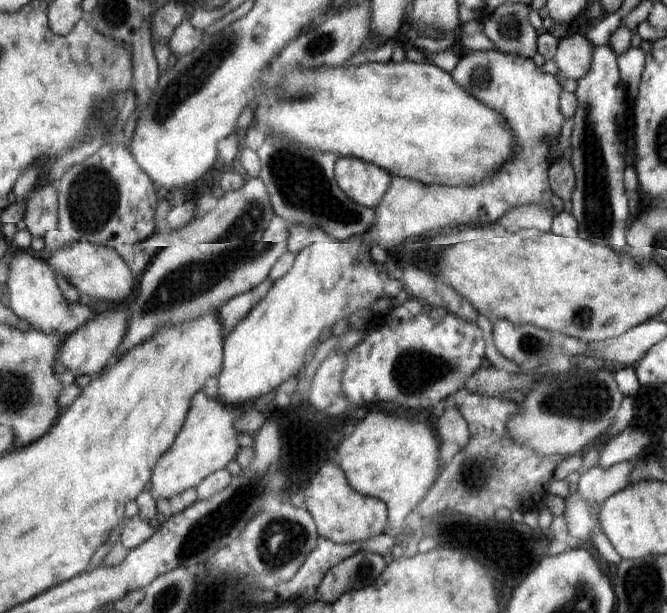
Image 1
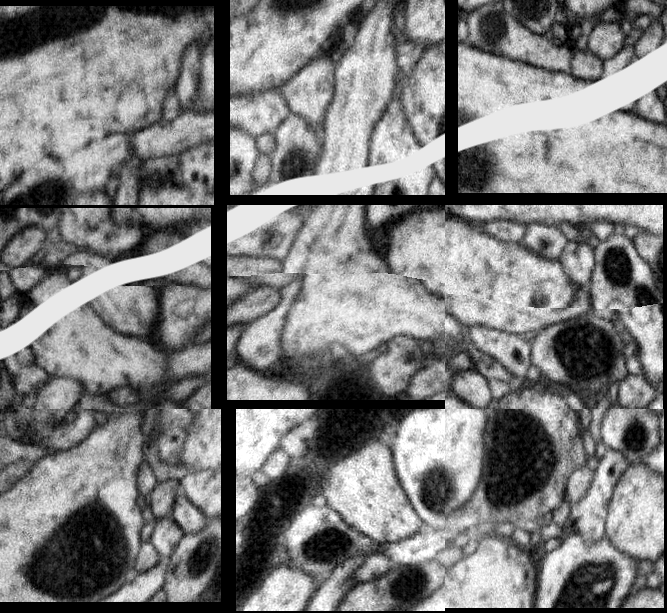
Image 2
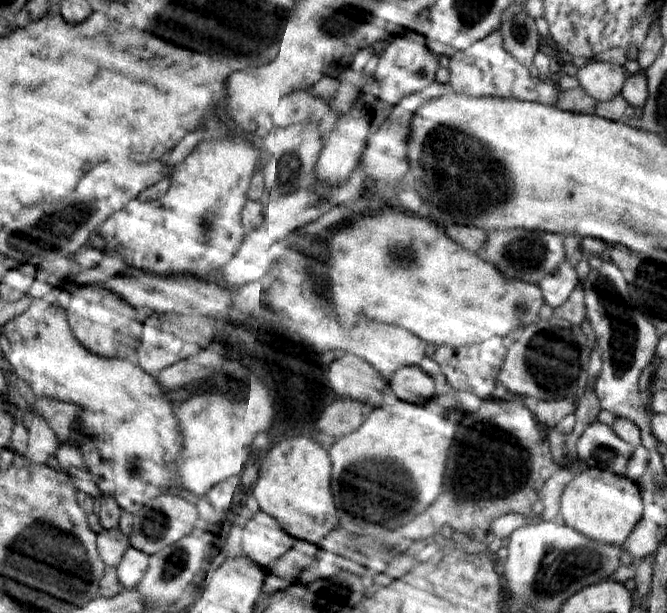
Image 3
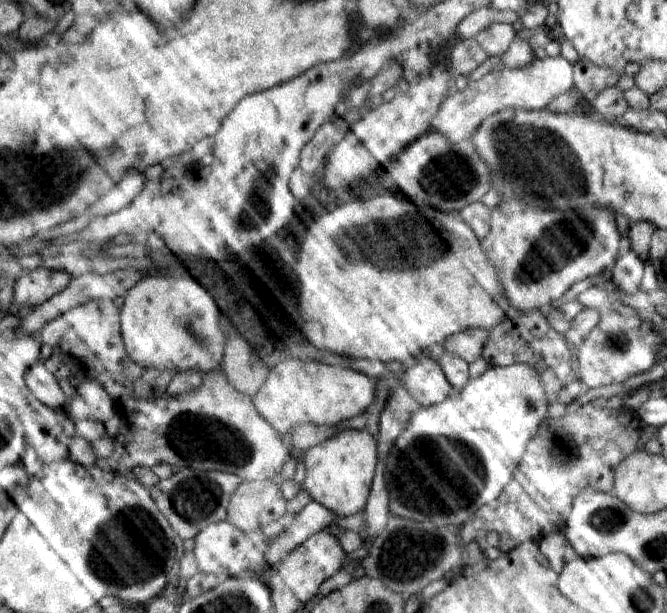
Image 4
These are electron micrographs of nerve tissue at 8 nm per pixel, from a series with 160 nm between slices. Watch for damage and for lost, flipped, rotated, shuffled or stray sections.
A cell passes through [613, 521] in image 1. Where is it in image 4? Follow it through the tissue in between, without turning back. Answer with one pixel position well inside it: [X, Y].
[647, 484]

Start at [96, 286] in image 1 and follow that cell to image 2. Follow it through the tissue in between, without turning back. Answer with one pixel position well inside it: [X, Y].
[126, 301]

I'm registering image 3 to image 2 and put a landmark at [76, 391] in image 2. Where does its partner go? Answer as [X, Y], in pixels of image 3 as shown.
[32, 393]

